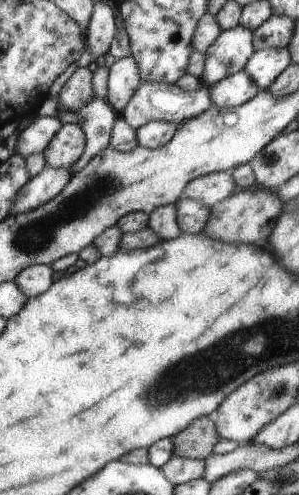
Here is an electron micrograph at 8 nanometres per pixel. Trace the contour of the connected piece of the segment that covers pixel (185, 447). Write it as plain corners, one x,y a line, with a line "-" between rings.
213,416
196,418
172,437
173,455
204,460
213,453
212,449
219,439
220,435

